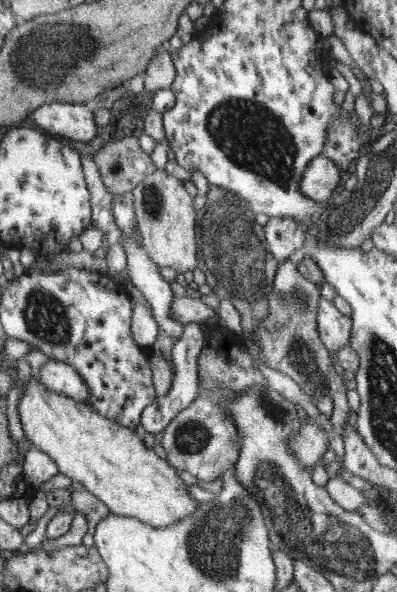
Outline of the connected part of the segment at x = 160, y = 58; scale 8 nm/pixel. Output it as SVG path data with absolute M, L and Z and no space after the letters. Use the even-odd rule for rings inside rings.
M160 49L151 65L147 66L147 71L143 75L147 91L155 94L157 90L170 90L174 85L177 71L171 54L170 51Z

